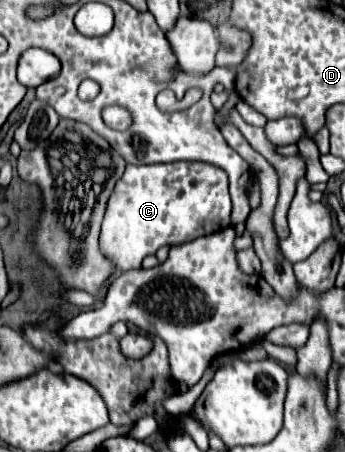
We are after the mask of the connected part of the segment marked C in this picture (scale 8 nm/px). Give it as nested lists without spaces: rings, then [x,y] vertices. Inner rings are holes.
[[[186,160],[128,166],[110,194],[100,228],[102,254],[114,264],[110,276],[140,268],[144,256],[154,254],[160,246],[190,242],[232,226],[230,210],[228,176],[218,166]]]

